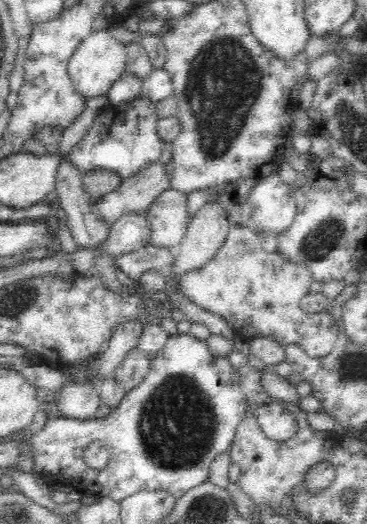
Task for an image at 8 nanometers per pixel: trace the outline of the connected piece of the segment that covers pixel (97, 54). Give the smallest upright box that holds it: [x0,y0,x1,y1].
[67,29,126,98]

